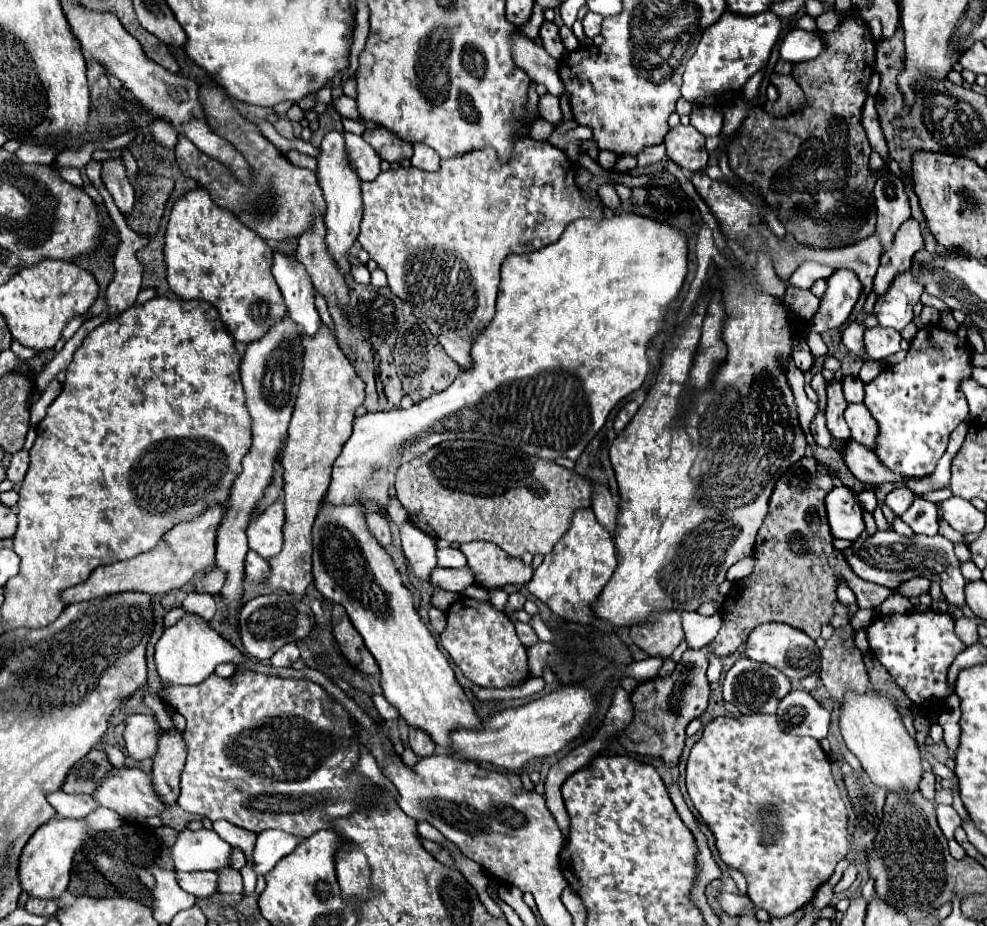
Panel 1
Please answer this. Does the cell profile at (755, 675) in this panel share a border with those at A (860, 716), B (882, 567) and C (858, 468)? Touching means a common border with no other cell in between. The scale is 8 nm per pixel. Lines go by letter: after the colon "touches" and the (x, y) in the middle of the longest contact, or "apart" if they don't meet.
A: apart
B: apart
C: apart

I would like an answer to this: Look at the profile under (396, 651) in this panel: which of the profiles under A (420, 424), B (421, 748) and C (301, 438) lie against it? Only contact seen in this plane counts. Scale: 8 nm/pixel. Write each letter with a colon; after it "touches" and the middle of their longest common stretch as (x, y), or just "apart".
A: touches (344, 504)
B: touches (428, 734)
C: touches (312, 541)

